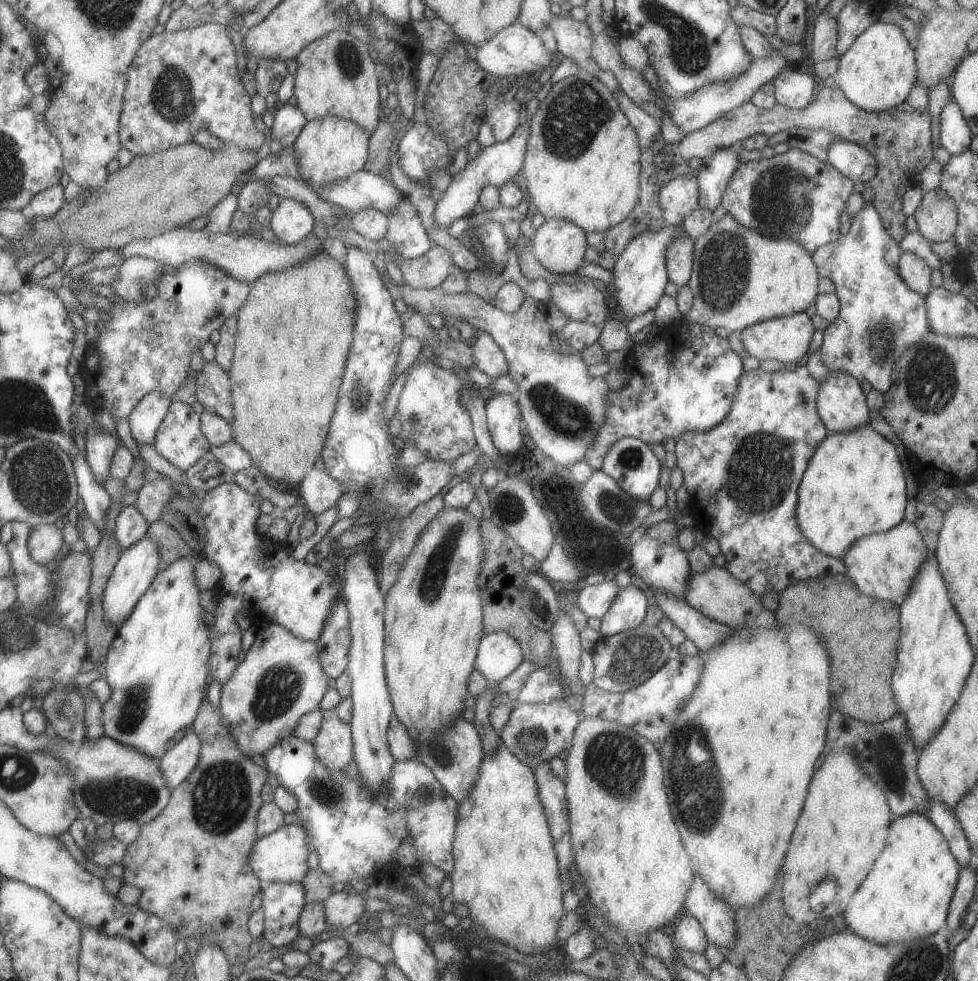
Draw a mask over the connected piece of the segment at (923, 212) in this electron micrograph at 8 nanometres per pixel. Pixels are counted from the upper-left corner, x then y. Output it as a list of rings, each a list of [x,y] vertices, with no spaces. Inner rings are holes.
[[[939,188],[922,194],[919,206],[912,216],[919,234],[929,243],[950,239],[958,224],[958,211],[954,203]]]

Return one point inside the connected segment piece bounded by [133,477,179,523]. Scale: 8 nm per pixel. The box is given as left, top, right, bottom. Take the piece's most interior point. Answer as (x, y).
(153, 496)

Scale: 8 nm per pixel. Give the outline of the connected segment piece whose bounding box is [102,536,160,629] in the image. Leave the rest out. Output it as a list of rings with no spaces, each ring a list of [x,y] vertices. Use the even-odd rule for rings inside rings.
[[[146,536],[122,550],[102,592],[104,621],[116,629],[121,626],[121,623],[130,615],[135,603],[149,588],[153,577],[157,574],[157,562],[159,560],[160,556],[155,543]]]

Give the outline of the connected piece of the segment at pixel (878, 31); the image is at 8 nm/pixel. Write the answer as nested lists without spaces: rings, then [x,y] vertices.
[[[879,21],[868,26],[852,42],[852,45],[838,59],[836,74],[834,76],[837,88],[845,98],[857,109],[880,113],[887,109],[898,107],[905,102],[916,81],[916,60],[914,50],[909,47],[903,32],[893,24],[884,24]]]

